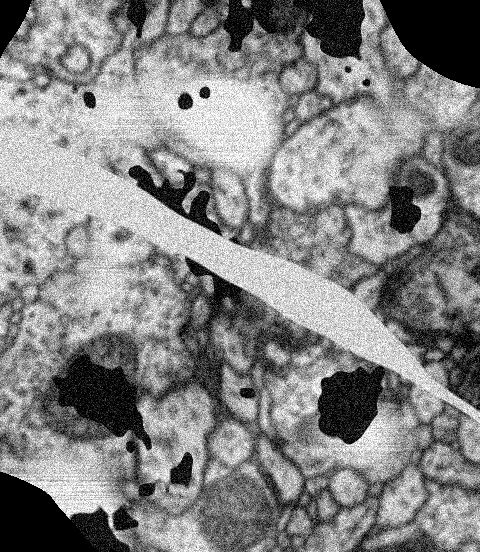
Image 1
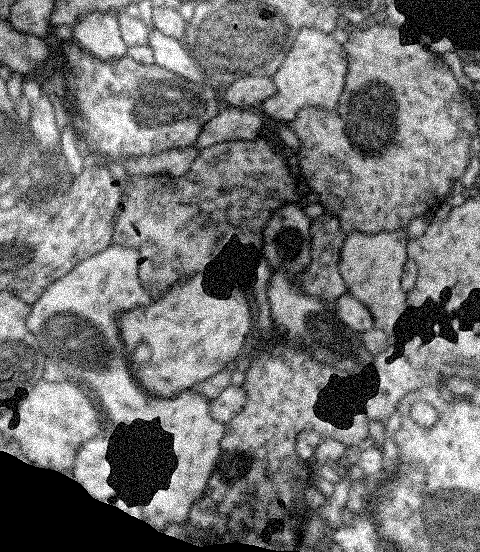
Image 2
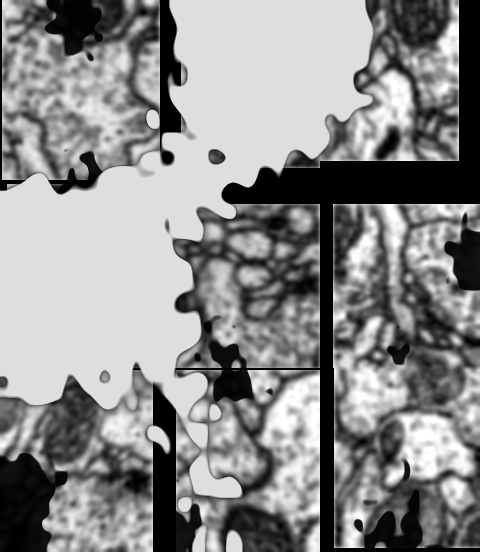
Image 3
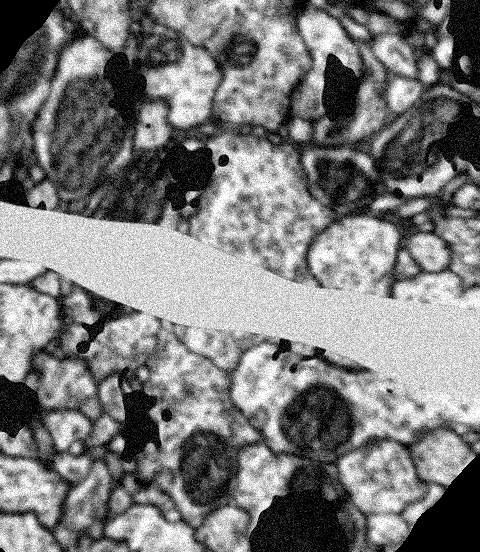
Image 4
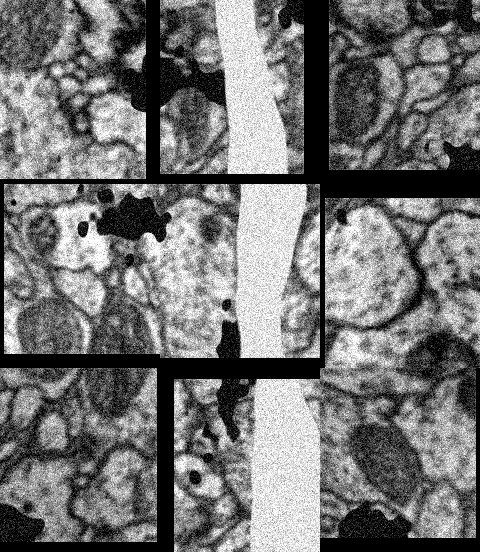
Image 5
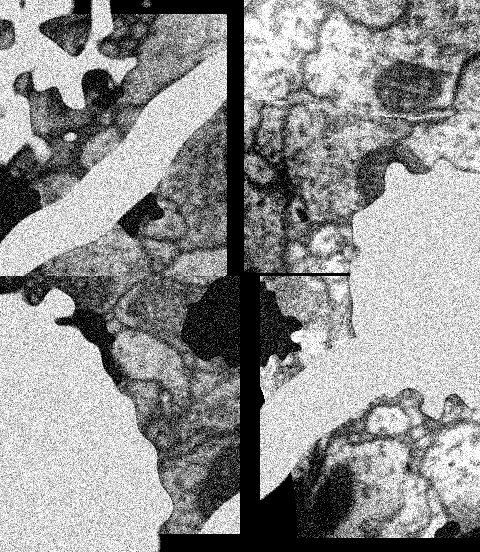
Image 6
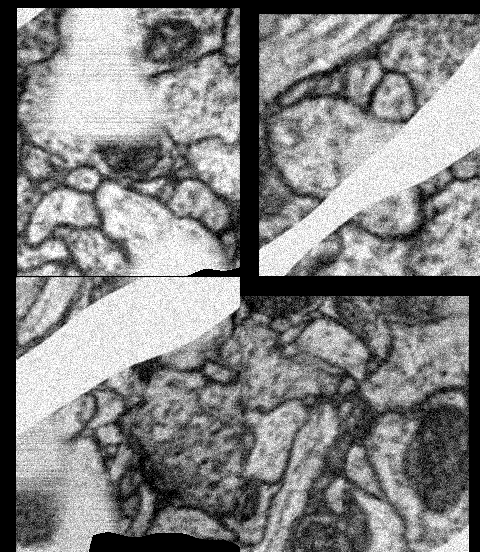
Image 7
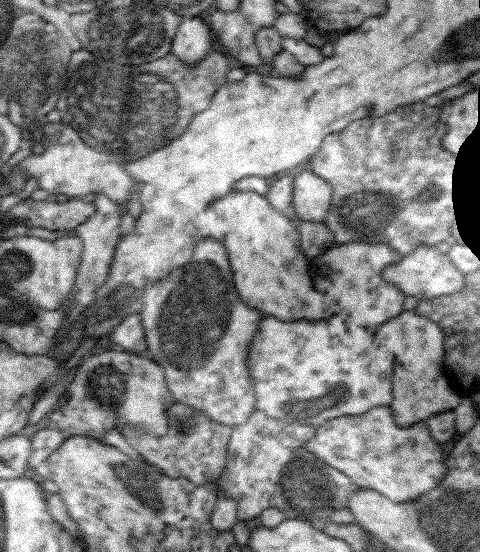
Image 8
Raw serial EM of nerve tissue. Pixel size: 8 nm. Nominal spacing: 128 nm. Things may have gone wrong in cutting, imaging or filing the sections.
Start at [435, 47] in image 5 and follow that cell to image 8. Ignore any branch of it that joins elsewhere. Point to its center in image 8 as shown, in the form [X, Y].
[304, 53]

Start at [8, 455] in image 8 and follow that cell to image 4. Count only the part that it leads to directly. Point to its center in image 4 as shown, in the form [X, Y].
[48, 285]

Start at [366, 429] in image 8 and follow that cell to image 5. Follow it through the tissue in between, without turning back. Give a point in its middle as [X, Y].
[461, 430]

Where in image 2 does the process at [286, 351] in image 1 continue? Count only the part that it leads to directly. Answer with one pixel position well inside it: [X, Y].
[175, 163]

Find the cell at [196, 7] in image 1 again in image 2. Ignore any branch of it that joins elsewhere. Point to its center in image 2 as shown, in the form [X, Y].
[328, 450]

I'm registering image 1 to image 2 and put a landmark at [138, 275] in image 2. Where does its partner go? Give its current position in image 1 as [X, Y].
[348, 227]

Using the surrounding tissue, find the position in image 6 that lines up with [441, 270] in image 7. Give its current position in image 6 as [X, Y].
[421, 42]

